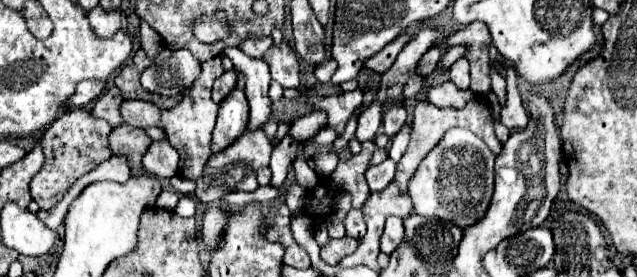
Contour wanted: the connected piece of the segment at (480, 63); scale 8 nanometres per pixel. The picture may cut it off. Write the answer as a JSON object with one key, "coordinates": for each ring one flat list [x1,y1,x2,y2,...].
{"coordinates":[[472,22,466,26,466,30,458,30,450,34,444,40,448,46,454,44,468,44,466,58,470,60,470,72,472,72,472,84,470,90,474,94,484,96,490,92,490,60,488,60,488,44,490,40,490,30,484,22]]}

